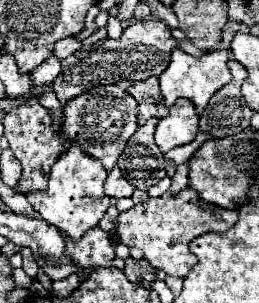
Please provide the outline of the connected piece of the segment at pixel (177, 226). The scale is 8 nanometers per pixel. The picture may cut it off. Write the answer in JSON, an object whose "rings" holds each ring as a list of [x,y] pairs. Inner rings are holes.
{"rings":[[[183,189],[177,197],[155,197],[145,203],[135,205],[117,219],[117,235],[111,237],[113,243],[123,243],[127,247],[139,247],[145,259],[173,277],[185,277],[195,265],[197,257],[191,255],[189,243],[209,231],[227,231],[237,221],[237,209],[223,209],[217,205],[201,203],[193,189]]]}

